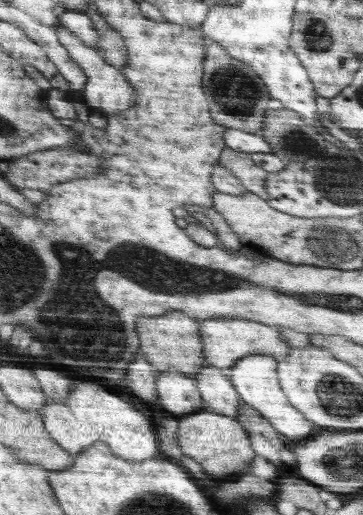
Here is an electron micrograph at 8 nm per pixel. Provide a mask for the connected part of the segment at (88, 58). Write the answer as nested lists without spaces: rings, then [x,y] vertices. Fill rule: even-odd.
[[[57,22],[54,27],[58,31],[61,43],[69,49],[71,57],[88,73],[89,83],[84,87],[84,91],[87,98],[86,103],[90,108],[95,112],[110,115],[133,107],[131,103],[135,101],[135,95],[133,95],[131,85],[123,79],[123,75],[115,67],[105,62],[99,50],[88,46],[73,30],[65,26],[57,26]]]

